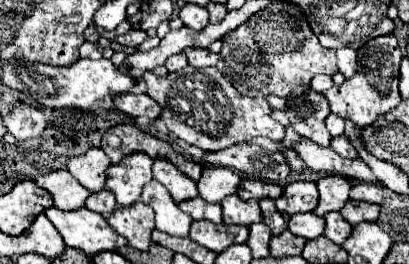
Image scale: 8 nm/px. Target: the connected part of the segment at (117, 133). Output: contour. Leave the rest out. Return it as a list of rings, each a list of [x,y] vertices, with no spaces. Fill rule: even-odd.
[[[118,124],[118,126],[110,128],[102,136],[102,150],[112,160],[112,164],[118,164],[122,158],[126,158],[132,152],[144,152],[150,158],[162,158],[162,160],[172,162],[180,172],[184,172],[194,182],[202,174],[202,164],[184,158],[168,142],[158,140],[150,134],[144,134],[134,124]]]

